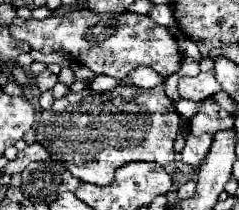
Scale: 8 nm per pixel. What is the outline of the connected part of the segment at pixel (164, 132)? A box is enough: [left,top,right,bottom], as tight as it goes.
[34,85,180,187]

